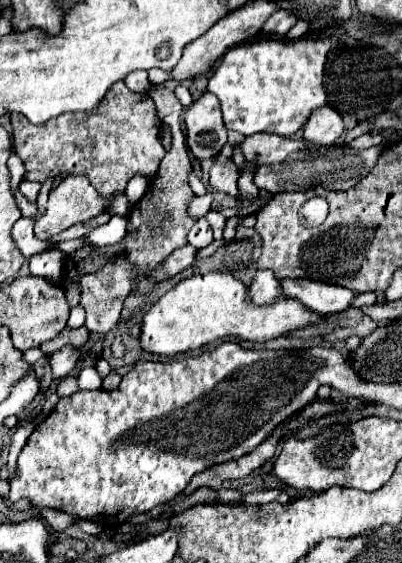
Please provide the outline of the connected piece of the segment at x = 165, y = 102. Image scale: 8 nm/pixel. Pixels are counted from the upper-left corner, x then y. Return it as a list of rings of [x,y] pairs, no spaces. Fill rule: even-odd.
[[[155,87],[149,91],[151,99],[155,99],[157,105],[157,114],[166,125],[173,125],[171,133],[173,133],[173,145],[171,149],[165,153],[157,175],[153,177],[153,181],[149,183],[143,199],[131,207],[131,211],[127,213],[127,235],[109,247],[97,247],[97,245],[83,245],[81,249],[67,253],[65,257],[65,279],[59,283],[59,287],[65,291],[65,299],[69,303],[69,307],[77,307],[79,305],[79,279],[83,275],[95,273],[99,271],[99,267],[115,261],[115,259],[125,259],[127,263],[133,265],[133,271],[137,273],[137,279],[133,279],[133,291],[131,293],[139,293],[139,295],[149,295],[155,289],[155,279],[149,275],[151,271],[159,269],[163,265],[163,261],[171,255],[171,251],[187,245],[187,233],[189,229],[197,223],[197,217],[191,217],[187,213],[191,201],[197,197],[189,185],[189,175],[191,175],[191,159],[187,155],[187,147],[185,147],[185,135],[181,131],[181,114],[182,104],[179,99],[173,95],[173,91],[165,89],[165,87]]]

